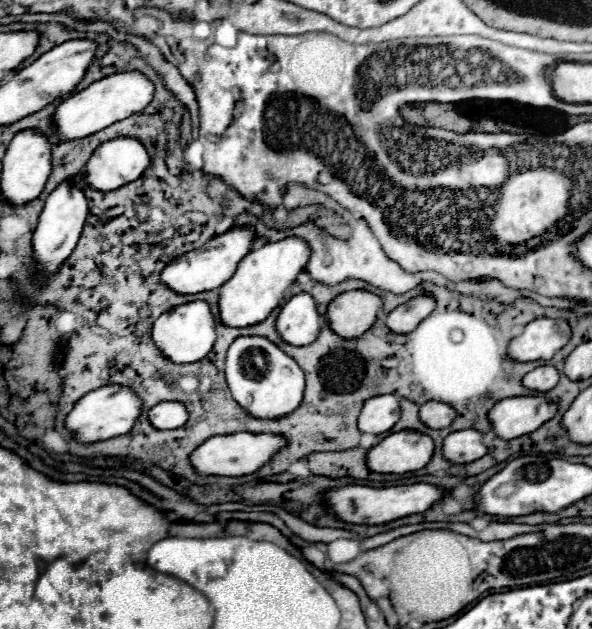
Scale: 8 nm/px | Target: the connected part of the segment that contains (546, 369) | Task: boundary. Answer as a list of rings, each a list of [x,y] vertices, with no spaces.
[[[550,364],[538,366],[522,378],[522,386],[526,386],[528,390],[536,390],[536,392],[548,392],[556,384],[558,384],[558,370]]]

